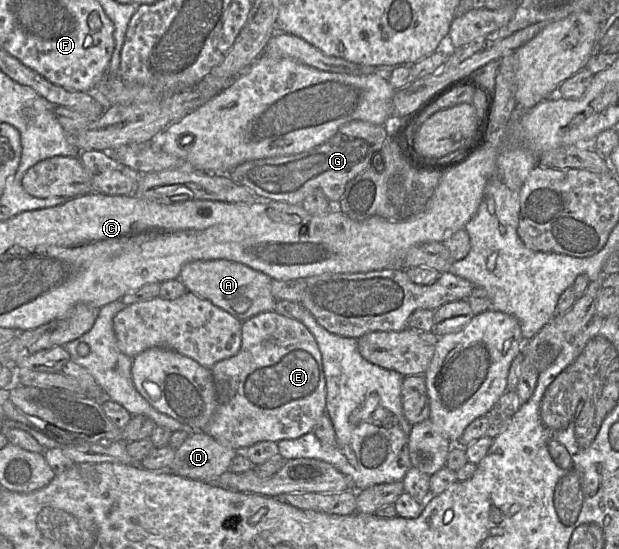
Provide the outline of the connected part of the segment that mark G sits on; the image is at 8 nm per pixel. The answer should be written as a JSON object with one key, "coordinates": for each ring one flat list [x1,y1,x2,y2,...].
{"coordinates":[[360,120,350,121,342,125,328,141,315,148,288,156,247,161,226,175,246,187,257,198,291,205,301,205,309,194,321,189,331,208,341,199,348,182,370,165,373,155,380,151,386,139,387,129,384,125]]}

